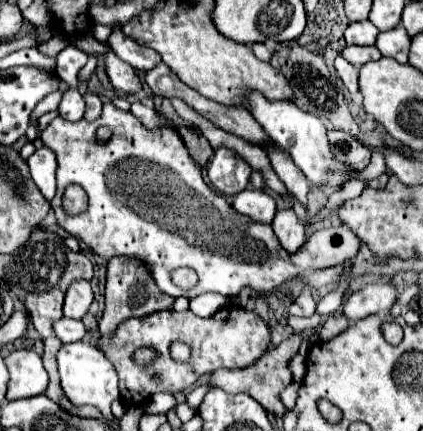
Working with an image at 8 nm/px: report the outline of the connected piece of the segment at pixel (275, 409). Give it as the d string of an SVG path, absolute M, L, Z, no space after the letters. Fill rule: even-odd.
M292 333L288 339L284 339L280 345L276 345L272 351L264 353L256 363L252 363L252 367L244 367L244 369L220 369L212 375L210 385L212 387L220 387L228 393L248 393L250 397L254 397L260 405L264 405L270 413L274 415L284 415L284 405L280 401L280 391L284 387L288 387L292 383L290 377L290 369L288 369L288 359L292 359L298 349L302 345L302 337L298 333Z

